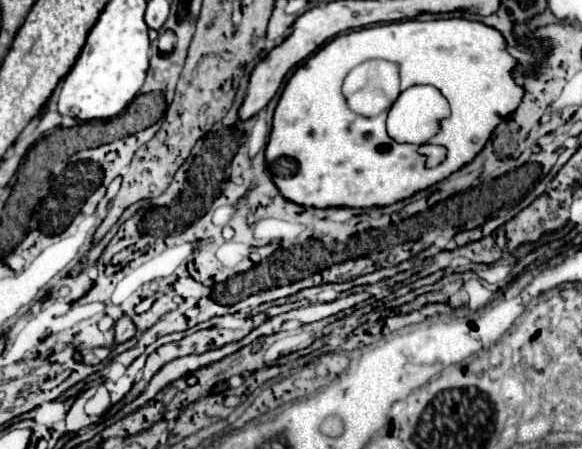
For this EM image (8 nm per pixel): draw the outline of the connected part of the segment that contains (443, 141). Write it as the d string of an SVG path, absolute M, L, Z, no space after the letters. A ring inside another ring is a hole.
M440 19L440 21L398 21L386 25L364 27L360 31L350 31L334 37L326 43L318 53L314 53L306 63L302 63L296 73L288 79L280 103L274 111L274 125L270 133L270 141L266 147L266 163L272 173L272 181L282 193L284 199L304 205L304 207L386 207L406 197L412 197L416 191L422 191L466 163L470 163L490 139L494 127L500 123L500 117L512 113L524 91L516 87L510 71L516 65L504 51L502 35L478 21L466 19ZM366 59L388 59L400 63L400 89L408 89L414 83L434 85L450 103L450 117L440 121L438 133L430 139L430 143L444 145L448 149L448 157L434 169L424 167L424 157L418 155L418 145L412 143L396 143L386 131L384 113L372 119L360 117L346 107L346 101L340 93L340 85L344 75L358 63Z

